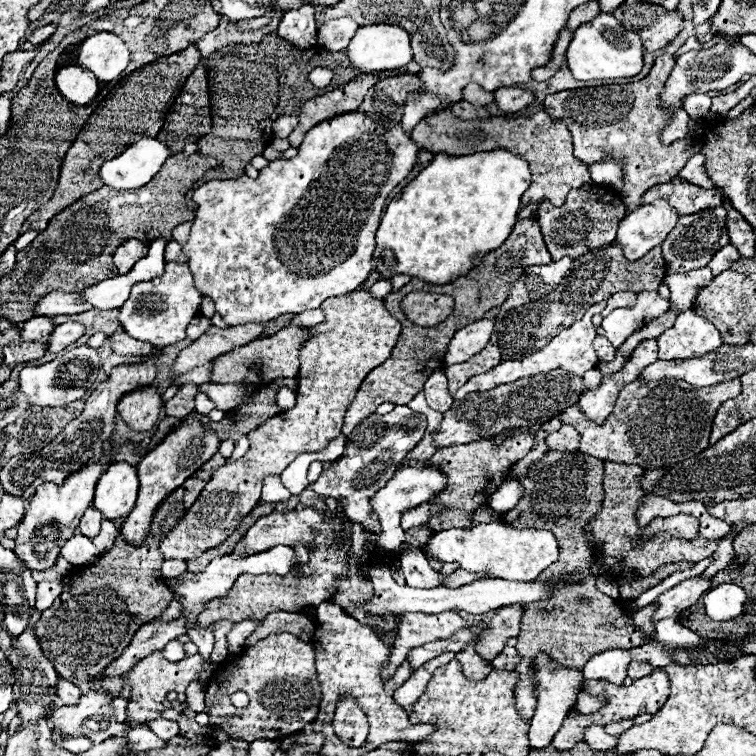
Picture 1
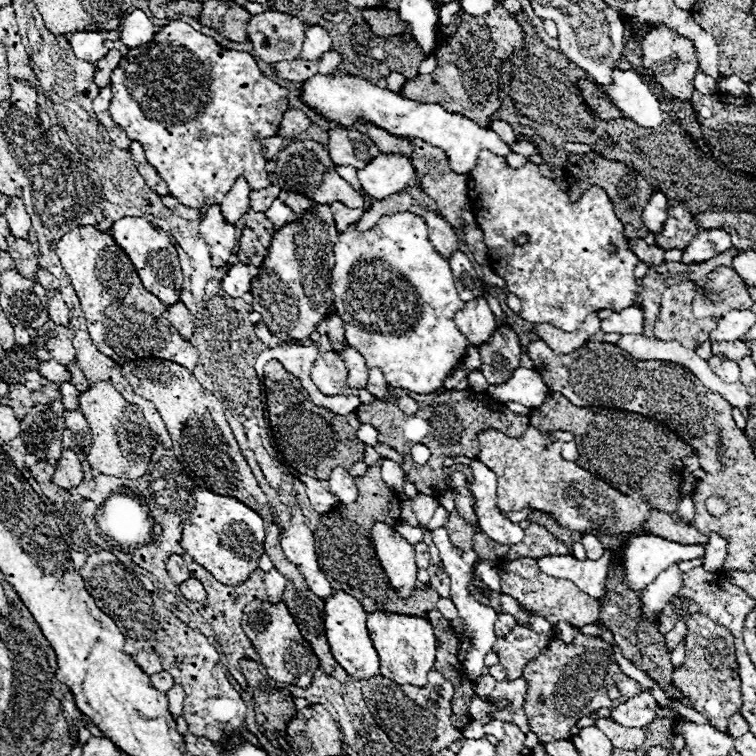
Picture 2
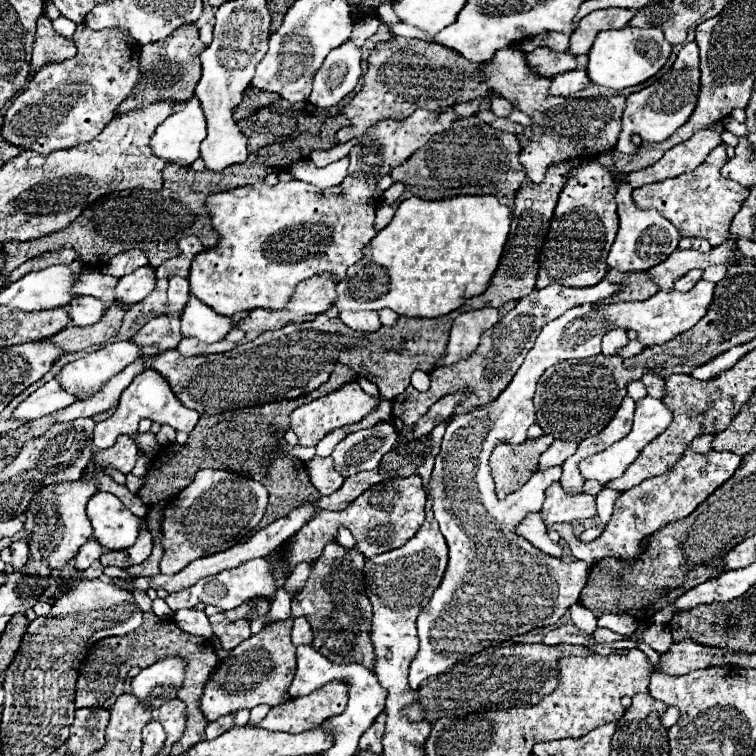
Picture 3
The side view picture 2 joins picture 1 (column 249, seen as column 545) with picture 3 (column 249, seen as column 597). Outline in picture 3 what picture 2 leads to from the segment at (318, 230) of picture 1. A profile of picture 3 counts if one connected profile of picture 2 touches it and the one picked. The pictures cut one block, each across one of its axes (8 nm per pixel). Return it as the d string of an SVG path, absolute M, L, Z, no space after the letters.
M344 178L342 184L320 190L312 184L306 184L302 180L290 180L290 182L278 182L276 186L268 186L268 184L254 184L254 186L246 186L246 188L238 188L238 190L230 190L230 192L214 192L206 196L206 210L210 216L210 222L214 226L214 230L220 236L220 244L216 248L204 250L198 256L194 256L192 264L190 264L190 274L188 274L188 282L190 282L190 294L198 296L206 306L214 308L214 312L222 314L222 316L234 316L238 312L250 312L254 308L270 308L270 310L278 310L284 308L290 300L290 294L294 294L294 288L302 282L308 280L312 276L320 276L320 274L330 274L336 282L340 282L346 276L348 266L356 264L364 254L362 248L376 236L376 228L374 228L374 216L376 216L376 208L380 204L378 198L378 188L376 184L364 184L364 180L356 180L356 178Z

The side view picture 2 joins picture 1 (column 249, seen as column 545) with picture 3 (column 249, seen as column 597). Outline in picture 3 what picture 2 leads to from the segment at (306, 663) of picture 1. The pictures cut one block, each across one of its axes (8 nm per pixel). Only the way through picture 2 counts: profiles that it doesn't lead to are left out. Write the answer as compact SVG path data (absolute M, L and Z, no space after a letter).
M292 618L278 620L230 650L228 658L214 668L202 688L200 710L208 722L214 722L218 716L226 716L230 712L252 710L260 704L284 704L284 694L288 692L296 672L296 646L290 642L290 630Z

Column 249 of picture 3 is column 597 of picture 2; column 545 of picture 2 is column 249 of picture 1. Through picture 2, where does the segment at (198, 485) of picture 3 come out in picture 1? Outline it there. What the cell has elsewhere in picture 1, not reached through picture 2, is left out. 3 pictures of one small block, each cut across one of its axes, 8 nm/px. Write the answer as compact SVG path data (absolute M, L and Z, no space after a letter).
M358 288L346 296L324 300L320 310L324 312L324 322L308 328L308 338L300 348L296 406L250 430L248 452L214 472L202 490L202 500L198 496L186 516L162 538L160 548L166 558L192 560L208 548L222 544L232 534L226 530L236 530L242 518L260 502L266 476L280 474L298 454L324 450L330 440L342 434L346 410L362 380L370 370L390 358L402 322L386 310L384 298L374 298L370 290Z

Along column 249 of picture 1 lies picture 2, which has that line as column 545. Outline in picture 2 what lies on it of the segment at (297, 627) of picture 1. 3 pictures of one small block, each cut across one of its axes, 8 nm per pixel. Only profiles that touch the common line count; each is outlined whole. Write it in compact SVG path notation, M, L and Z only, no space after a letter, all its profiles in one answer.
M514 626L508 636L496 640L492 650L498 654L500 664L506 668L506 680L512 682L522 676L524 666L534 660L548 644L548 636L540 636L524 626Z

